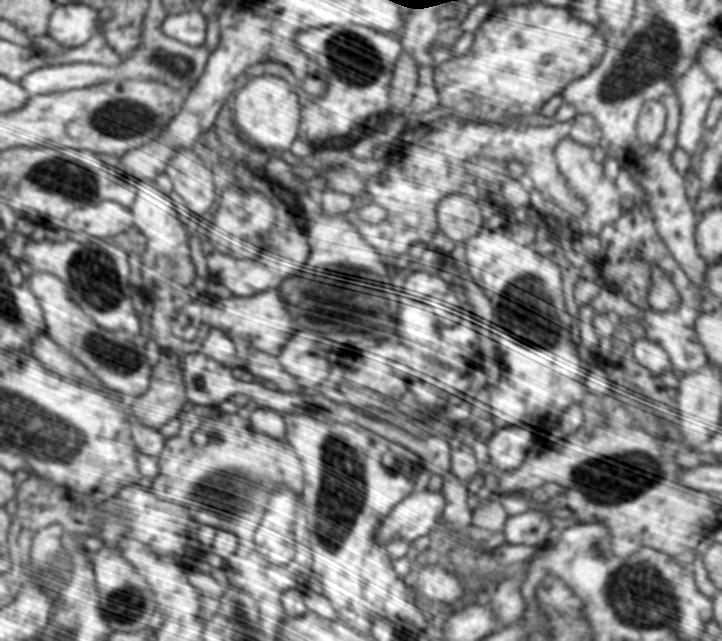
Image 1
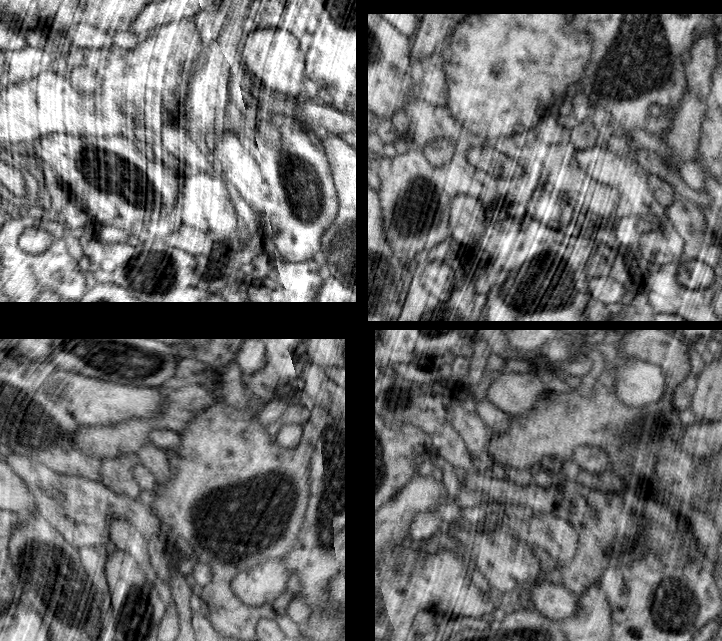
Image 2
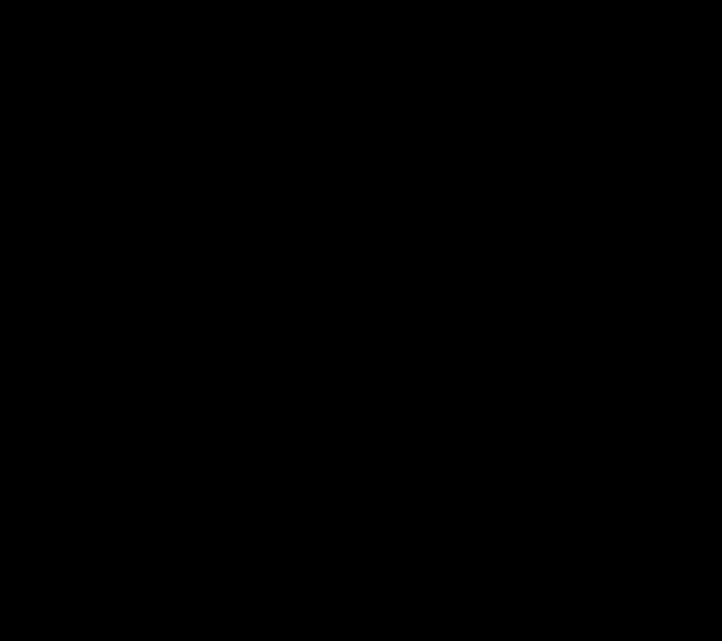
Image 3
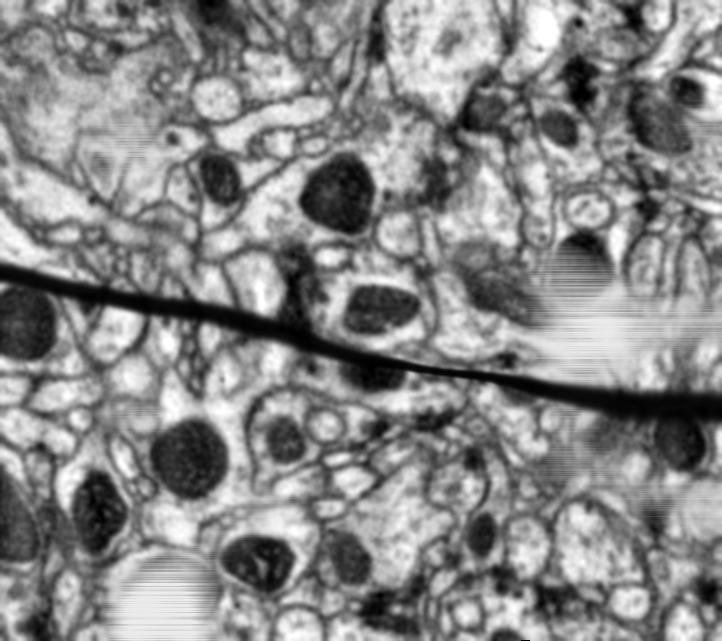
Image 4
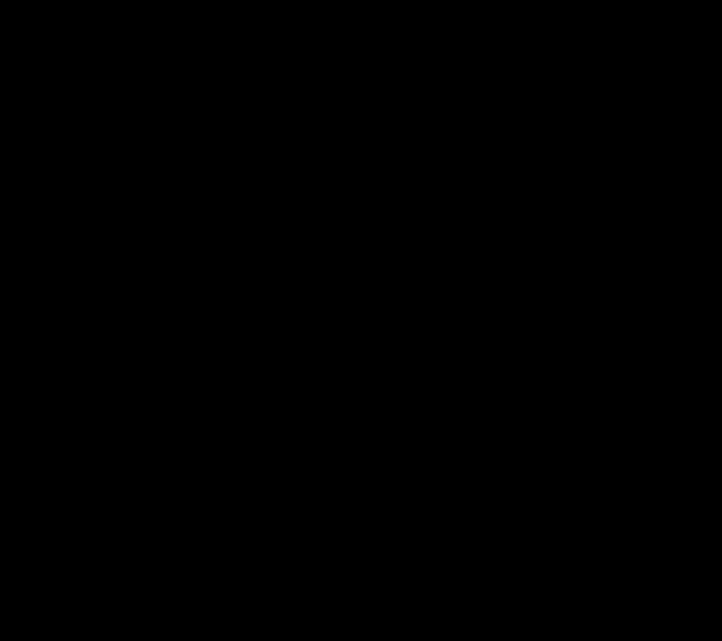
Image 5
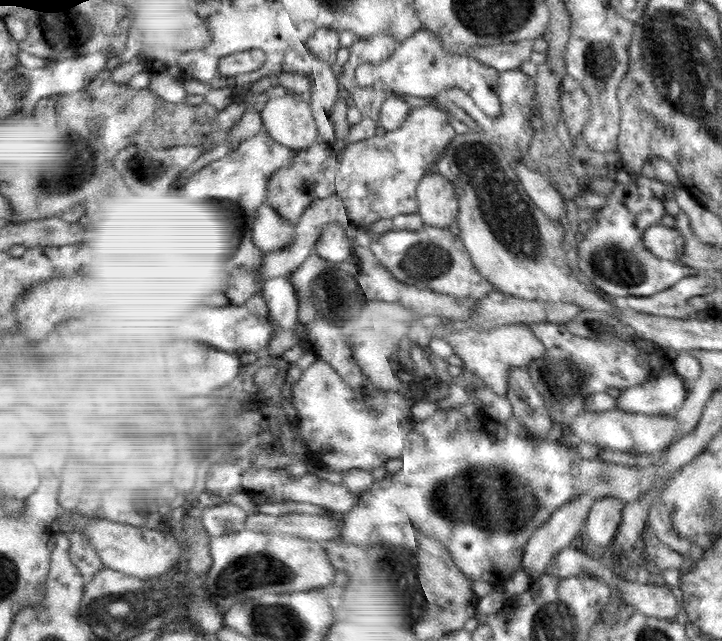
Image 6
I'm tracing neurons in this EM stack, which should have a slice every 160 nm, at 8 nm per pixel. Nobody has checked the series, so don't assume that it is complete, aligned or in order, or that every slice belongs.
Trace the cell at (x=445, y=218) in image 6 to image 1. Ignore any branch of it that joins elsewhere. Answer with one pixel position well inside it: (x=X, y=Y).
(x=459, y=218)

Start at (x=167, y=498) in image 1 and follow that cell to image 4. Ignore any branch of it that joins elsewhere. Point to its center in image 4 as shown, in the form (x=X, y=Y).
(x=199, y=466)

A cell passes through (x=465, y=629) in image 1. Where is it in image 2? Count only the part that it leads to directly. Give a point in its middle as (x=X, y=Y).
(x=553, y=601)

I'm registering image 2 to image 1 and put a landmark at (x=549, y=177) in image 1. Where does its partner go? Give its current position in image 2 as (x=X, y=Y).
(x=561, y=174)

